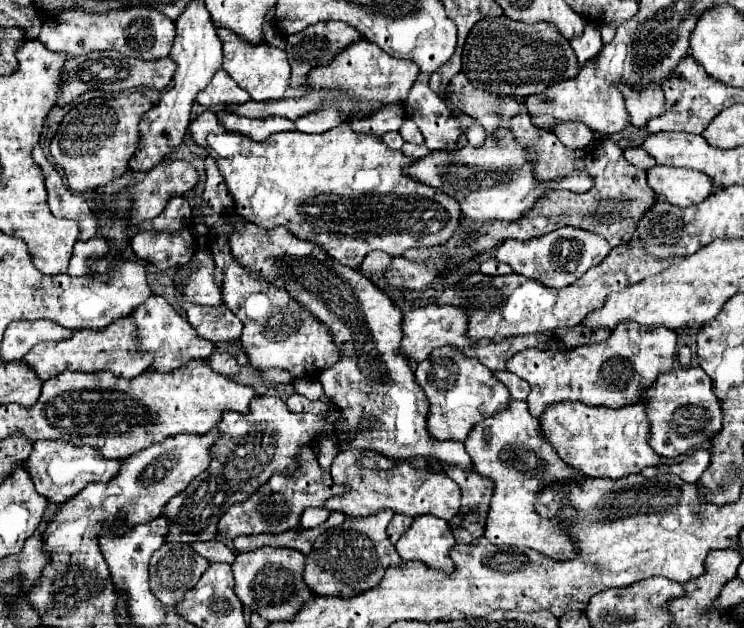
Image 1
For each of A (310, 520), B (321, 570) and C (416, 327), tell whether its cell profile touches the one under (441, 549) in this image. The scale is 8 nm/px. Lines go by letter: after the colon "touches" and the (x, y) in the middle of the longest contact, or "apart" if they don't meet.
A: apart
B: touches (398, 553)
C: apart

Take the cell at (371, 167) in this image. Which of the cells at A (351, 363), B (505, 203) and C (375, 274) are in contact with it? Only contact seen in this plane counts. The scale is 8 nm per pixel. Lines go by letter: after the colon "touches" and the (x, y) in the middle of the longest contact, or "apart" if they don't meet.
A: touches (298, 238)
B: touches (433, 187)
C: touches (374, 251)

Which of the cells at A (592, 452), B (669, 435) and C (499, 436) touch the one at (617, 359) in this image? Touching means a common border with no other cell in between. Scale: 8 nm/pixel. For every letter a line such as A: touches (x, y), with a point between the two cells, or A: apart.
A: touches (587, 405)
B: touches (654, 382)
C: touches (530, 411)

